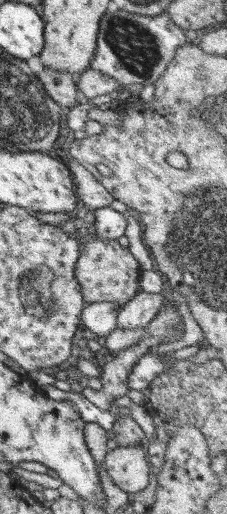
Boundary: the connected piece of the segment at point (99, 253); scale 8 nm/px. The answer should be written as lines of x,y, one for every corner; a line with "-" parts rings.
93,236
82,242
74,272
85,305
95,302
109,302
119,304
121,307
138,292
136,281
140,276
141,268
128,249
121,247
117,240
100,239

